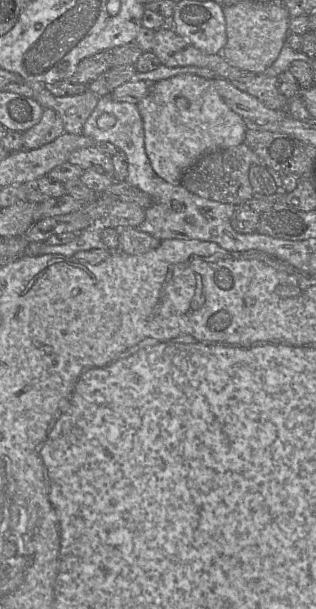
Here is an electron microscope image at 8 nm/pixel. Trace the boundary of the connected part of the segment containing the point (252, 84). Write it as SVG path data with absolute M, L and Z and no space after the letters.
M271 67L263 73L251 78L232 80L232 84L238 89L256 97L267 108L273 110L286 110L289 99L278 89L277 76Z

